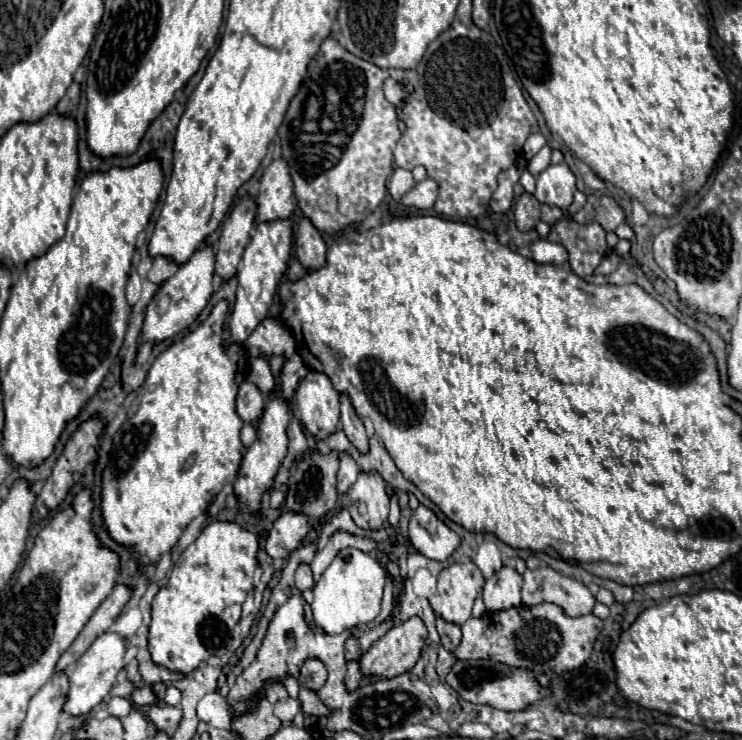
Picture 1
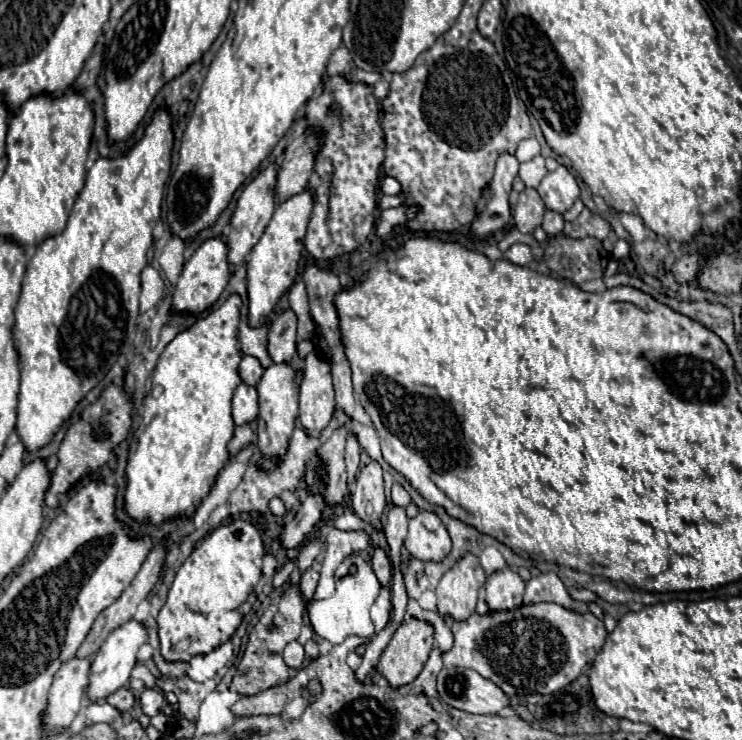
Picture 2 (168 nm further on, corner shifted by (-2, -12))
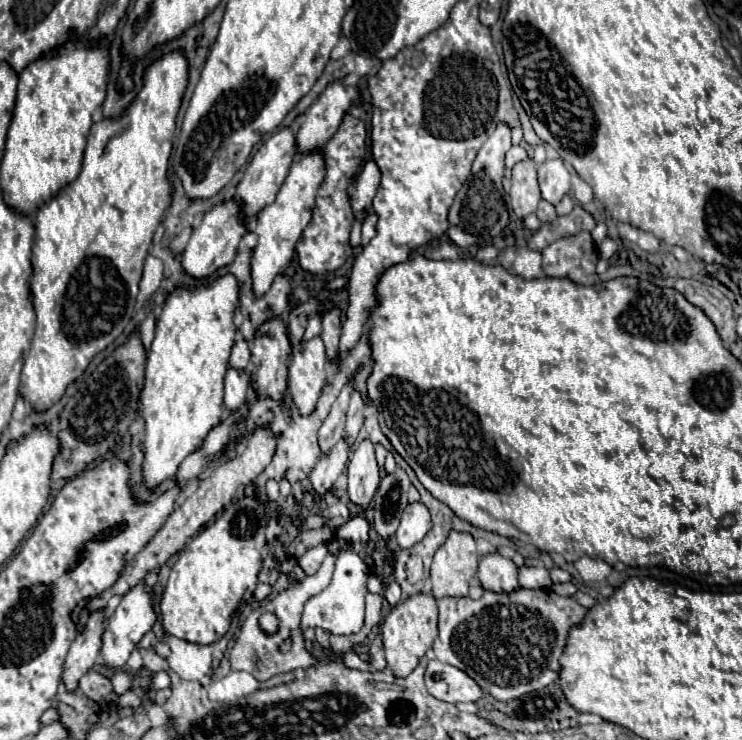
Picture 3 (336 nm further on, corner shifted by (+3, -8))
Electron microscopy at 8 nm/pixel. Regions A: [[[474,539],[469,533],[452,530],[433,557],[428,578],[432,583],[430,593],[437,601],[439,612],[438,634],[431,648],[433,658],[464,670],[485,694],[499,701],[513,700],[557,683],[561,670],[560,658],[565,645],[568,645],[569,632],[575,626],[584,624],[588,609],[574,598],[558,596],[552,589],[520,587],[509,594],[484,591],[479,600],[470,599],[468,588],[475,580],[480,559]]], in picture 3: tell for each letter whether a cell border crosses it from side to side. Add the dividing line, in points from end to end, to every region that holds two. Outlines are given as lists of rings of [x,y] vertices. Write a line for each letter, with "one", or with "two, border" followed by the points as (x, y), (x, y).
A: two, border (467, 597), (446, 596), (441, 597), (437, 601)

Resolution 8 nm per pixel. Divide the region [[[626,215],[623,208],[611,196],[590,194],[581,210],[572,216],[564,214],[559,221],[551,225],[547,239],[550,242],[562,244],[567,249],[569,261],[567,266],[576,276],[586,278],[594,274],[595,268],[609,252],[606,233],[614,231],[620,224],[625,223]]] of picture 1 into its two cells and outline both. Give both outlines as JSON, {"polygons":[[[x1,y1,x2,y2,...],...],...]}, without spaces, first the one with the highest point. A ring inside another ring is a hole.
{"polygons":[[[590,194,581,210,572,214,572,220,580,224,598,222,607,232,614,231,620,224,625,223,623,208,611,196]],[[568,214,551,225,547,239,562,244,567,249,567,266,576,276,586,278,594,274,595,268,609,252,606,231,598,222,580,224]]]}

